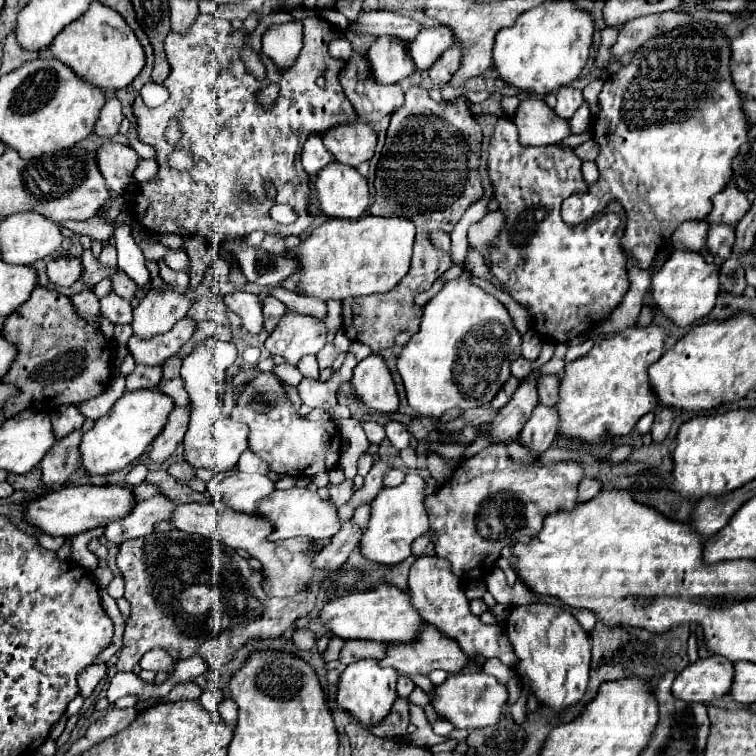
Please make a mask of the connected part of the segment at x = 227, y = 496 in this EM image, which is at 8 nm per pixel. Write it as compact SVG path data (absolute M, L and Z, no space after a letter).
M234 473L222 481L208 481L208 493L214 501L238 513L254 513L260 499L268 497L274 489L274 481L260 473Z

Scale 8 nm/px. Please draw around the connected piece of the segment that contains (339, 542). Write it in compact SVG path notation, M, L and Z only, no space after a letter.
M346 521L340 529L340 533L334 535L332 543L324 547L324 551L320 551L320 555L316 555L314 565L318 569L326 569L326 571L336 571L350 555L350 551L358 545L360 541L360 531L358 527L354 527L352 521Z

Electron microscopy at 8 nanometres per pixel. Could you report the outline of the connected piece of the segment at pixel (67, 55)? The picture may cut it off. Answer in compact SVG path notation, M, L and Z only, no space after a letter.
M92 1L80 19L72 21L50 45L52 57L72 67L72 71L102 91L116 91L128 87L144 67L144 51L132 29L124 23L120 13Z

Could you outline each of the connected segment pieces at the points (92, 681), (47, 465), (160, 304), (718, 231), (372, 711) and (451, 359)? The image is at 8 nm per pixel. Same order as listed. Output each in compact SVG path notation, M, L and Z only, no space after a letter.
M92 663L86 669L82 669L78 673L78 687L80 687L80 695L82 697L90 697L92 691L96 689L96 685L106 677L108 667L106 663Z
M92 419L84 421L84 427L80 431L74 431L72 435L66 435L54 443L54 447L44 455L40 461L42 469L42 481L46 485L62 485L68 481L72 471L80 471L80 457L78 457L78 443L84 431L88 431L94 425Z
M166 285L162 293L148 289L144 299L134 309L132 335L138 339L152 339L156 335L168 333L176 321L186 317L190 305L192 299L176 293L170 285Z
M710 225L706 237L706 249L720 259L728 259L732 255L732 237L734 231L730 225Z
M362 659L360 663L352 663L340 673L336 705L338 709L350 713L356 723L360 723L366 729L372 729L386 719L386 715L392 709L392 703L396 701L396 679L396 669L380 667L374 659Z
M464 271L462 277L444 283L438 295L434 295L422 311L420 331L410 337L410 341L402 347L396 369L404 381L408 405L422 417L438 419L448 409L470 409L480 407L496 397L500 387L510 377L512 359L520 357L522 337L514 329L514 323L506 311L506 307L494 299L490 293L482 291L474 283L468 281L470 273Z

